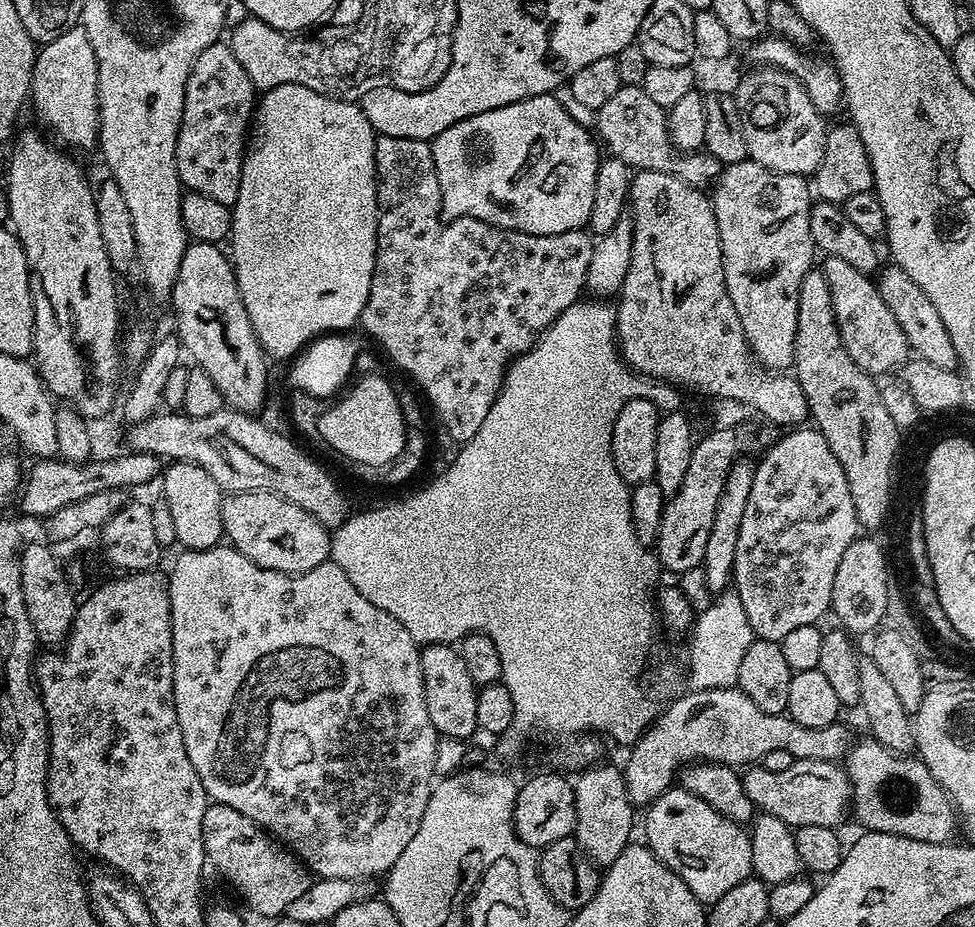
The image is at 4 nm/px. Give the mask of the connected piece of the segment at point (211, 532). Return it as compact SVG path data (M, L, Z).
M181 460L169 463L163 469L162 483L164 492L162 499L170 506L170 515L174 518L174 534L176 544L181 549L197 552L207 548L215 548L225 539L224 534L224 502L225 493L202 470L202 466L194 466Z

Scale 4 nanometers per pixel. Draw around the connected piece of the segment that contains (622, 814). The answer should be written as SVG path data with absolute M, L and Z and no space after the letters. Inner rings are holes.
M593 763L580 777L575 777L572 789L576 803L575 838L585 854L597 866L607 866L627 848L632 836L632 811L634 805L628 799L624 774L612 764Z

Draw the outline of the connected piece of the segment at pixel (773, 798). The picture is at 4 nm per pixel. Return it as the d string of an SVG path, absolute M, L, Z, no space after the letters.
M793 759L790 770L775 772L762 766L752 766L743 773L744 788L753 805L763 806L782 819L793 830L802 826L836 828L852 804L852 784L839 763L830 760Z

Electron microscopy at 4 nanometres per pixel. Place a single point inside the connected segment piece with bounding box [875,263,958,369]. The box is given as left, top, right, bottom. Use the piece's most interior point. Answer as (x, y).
(926, 335)

